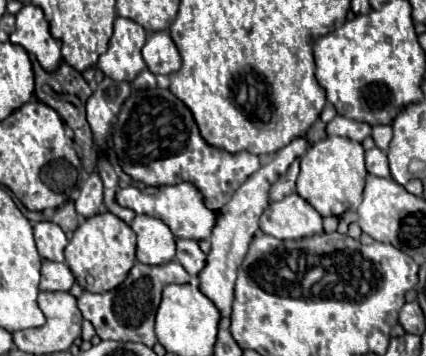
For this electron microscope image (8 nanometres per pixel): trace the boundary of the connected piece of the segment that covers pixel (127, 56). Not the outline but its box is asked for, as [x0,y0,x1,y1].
[98,18,146,82]

